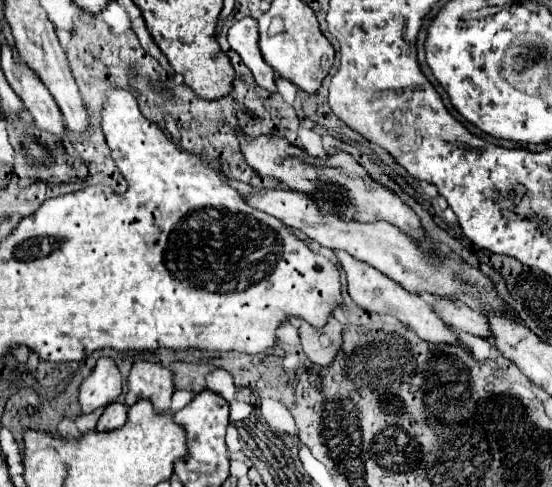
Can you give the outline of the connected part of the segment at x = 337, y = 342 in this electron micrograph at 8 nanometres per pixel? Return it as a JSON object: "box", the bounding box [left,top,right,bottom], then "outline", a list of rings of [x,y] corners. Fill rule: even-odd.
{"box":[299,318,343,366],"outline":[[[331,318],[327,326],[319,330],[311,328],[307,322],[303,322],[299,328],[303,352],[317,366],[329,366],[335,360],[337,352],[343,346],[341,334],[343,334],[343,326],[335,318]]]}

